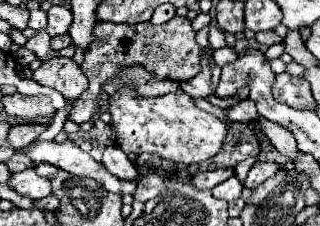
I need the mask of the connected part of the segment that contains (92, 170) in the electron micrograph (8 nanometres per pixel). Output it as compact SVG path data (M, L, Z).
M40 141L40 143L32 143L30 147L26 147L24 153L34 161L34 165L50 163L58 169L68 171L68 173L92 177L110 193L134 195L134 191L136 191L136 181L126 181L126 179L118 179L116 175L110 175L102 163L94 161L88 153L84 153L72 141L64 141L64 143Z

